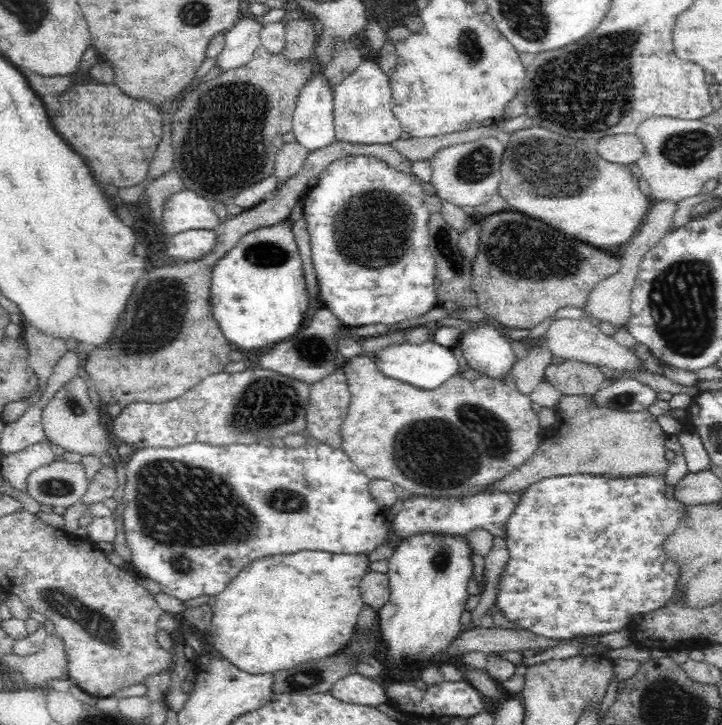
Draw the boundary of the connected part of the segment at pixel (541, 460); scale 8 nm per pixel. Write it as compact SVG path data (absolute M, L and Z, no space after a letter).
M598 392L580 394L564 394L560 399L551 402L555 410L555 422L546 428L543 441L538 445L534 454L526 459L517 470L508 477L502 478L495 486L505 486L507 490L518 490L522 486L534 485L540 480L552 476L572 474L604 475L609 478L666 478L666 472L671 462L666 458L666 440L669 434L662 428L658 417L650 410L632 411L614 409L598 403Z

